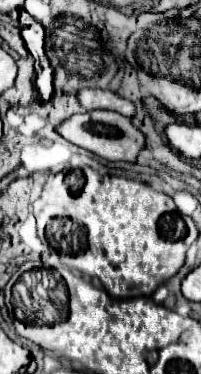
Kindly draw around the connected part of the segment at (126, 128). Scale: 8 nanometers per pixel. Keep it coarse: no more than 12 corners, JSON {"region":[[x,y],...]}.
{"region":[[113,111],[71,115],[57,127],[105,161],[133,163],[143,135]]}

